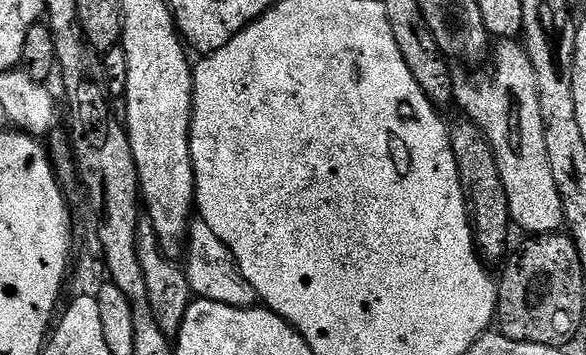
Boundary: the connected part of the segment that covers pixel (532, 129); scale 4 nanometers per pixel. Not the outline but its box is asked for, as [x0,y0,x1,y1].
[454,39,564,235]

